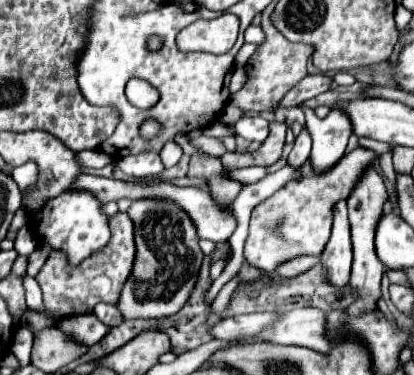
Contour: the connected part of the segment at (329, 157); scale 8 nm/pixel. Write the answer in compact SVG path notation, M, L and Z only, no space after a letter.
M299 105L307 119L307 129L313 139L311 149L311 163L315 167L315 173L321 173L329 167L333 167L345 153L347 141L353 135L353 125L349 123L349 115L345 111L333 109L327 119L319 119L311 107Z

